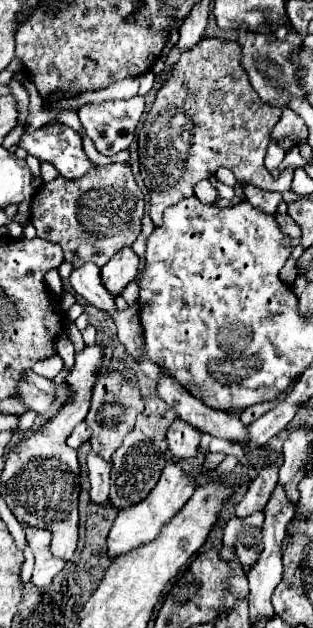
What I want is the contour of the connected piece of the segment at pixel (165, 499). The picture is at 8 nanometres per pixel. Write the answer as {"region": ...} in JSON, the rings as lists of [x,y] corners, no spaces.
{"region":[[[167,464],[163,468],[163,476],[159,478],[159,484],[135,506],[121,510],[111,526],[111,532],[107,536],[107,544],[109,544],[109,556],[121,556],[127,554],[131,548],[137,548],[145,542],[151,542],[159,536],[163,524],[167,524],[175,512],[179,512],[179,508],[183,508],[183,504],[187,504],[187,500],[191,498],[191,494],[195,492],[195,482],[185,476],[185,472],[177,466],[177,464]]]}

